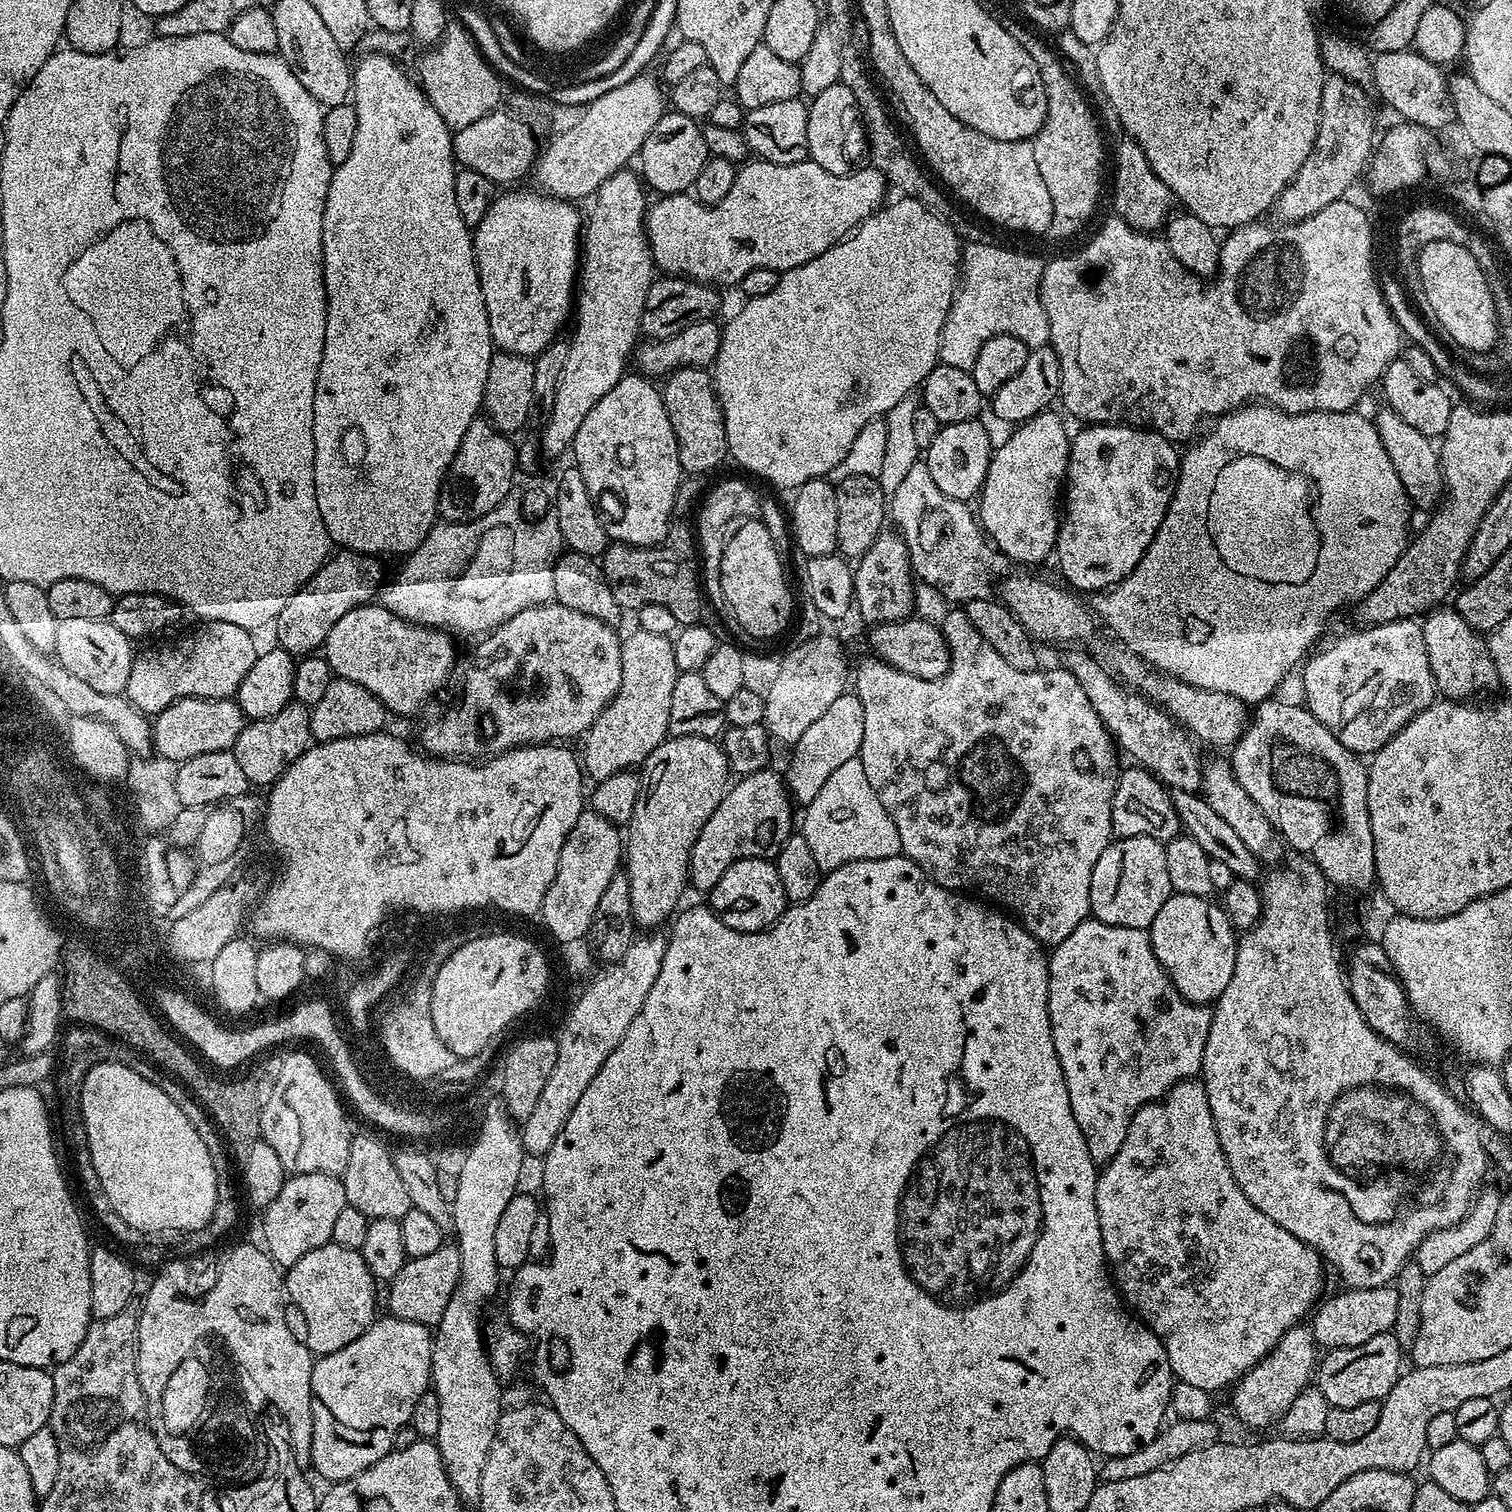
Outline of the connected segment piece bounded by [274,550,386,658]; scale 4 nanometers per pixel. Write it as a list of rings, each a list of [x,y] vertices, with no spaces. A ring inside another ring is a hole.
[[[340,550],[329,555],[324,565],[288,599],[286,606],[282,606],[282,610],[274,622],[274,629],[276,628],[275,643],[282,650],[289,652],[293,658],[303,658],[315,653],[330,634],[330,626],[334,626],[334,622],[338,622],[338,618],[342,618],[342,614],[359,608],[362,604],[369,603],[379,593],[386,580],[384,568],[380,564],[383,563],[377,557],[365,556],[363,552]]]

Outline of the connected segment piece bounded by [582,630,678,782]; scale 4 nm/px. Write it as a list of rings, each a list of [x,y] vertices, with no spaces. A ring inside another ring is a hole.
[[[633,630],[628,637],[625,635],[621,639],[620,654],[620,688],[616,697],[588,727],[582,740],[582,768],[596,782],[643,765],[644,759],[668,736],[670,693],[678,675],[671,639],[662,634]]]

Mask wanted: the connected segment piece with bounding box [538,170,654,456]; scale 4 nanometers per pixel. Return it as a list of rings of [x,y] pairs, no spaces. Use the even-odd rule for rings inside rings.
[[[621,170],[613,173],[612,176],[606,178],[596,191],[595,196],[591,197],[590,205],[592,209],[589,210],[588,216],[586,212],[586,219],[582,224],[582,255],[580,258],[580,266],[578,269],[578,291],[574,296],[574,324],[576,320],[576,329],[573,330],[572,336],[568,340],[568,353],[566,354],[566,366],[562,366],[562,378],[558,382],[556,391],[550,397],[552,403],[552,413],[548,416],[548,421],[544,424],[544,433],[538,439],[539,447],[548,456],[560,456],[563,452],[567,453],[571,449],[574,438],[578,434],[578,426],[582,426],[582,422],[586,418],[586,414],[590,414],[590,410],[594,410],[594,406],[598,406],[598,402],[606,394],[610,394],[621,376],[625,375],[626,368],[624,366],[629,364],[630,357],[633,355],[634,349],[637,347],[638,341],[641,339],[640,323],[642,322],[643,307],[646,306],[647,294],[650,293],[650,288],[654,281],[654,265],[652,262],[652,252],[648,249],[648,230],[646,227],[646,203],[644,204],[644,192],[642,187],[642,180],[635,171]]]

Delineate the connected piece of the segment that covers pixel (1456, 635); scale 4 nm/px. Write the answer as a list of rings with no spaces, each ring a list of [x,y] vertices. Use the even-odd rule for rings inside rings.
[[[1437,606],[1423,617],[1420,624],[1426,658],[1430,662],[1430,674],[1436,683],[1437,693],[1449,700],[1471,701],[1483,692],[1500,688],[1498,670],[1494,658],[1490,658],[1487,639],[1475,632],[1452,606]]]

